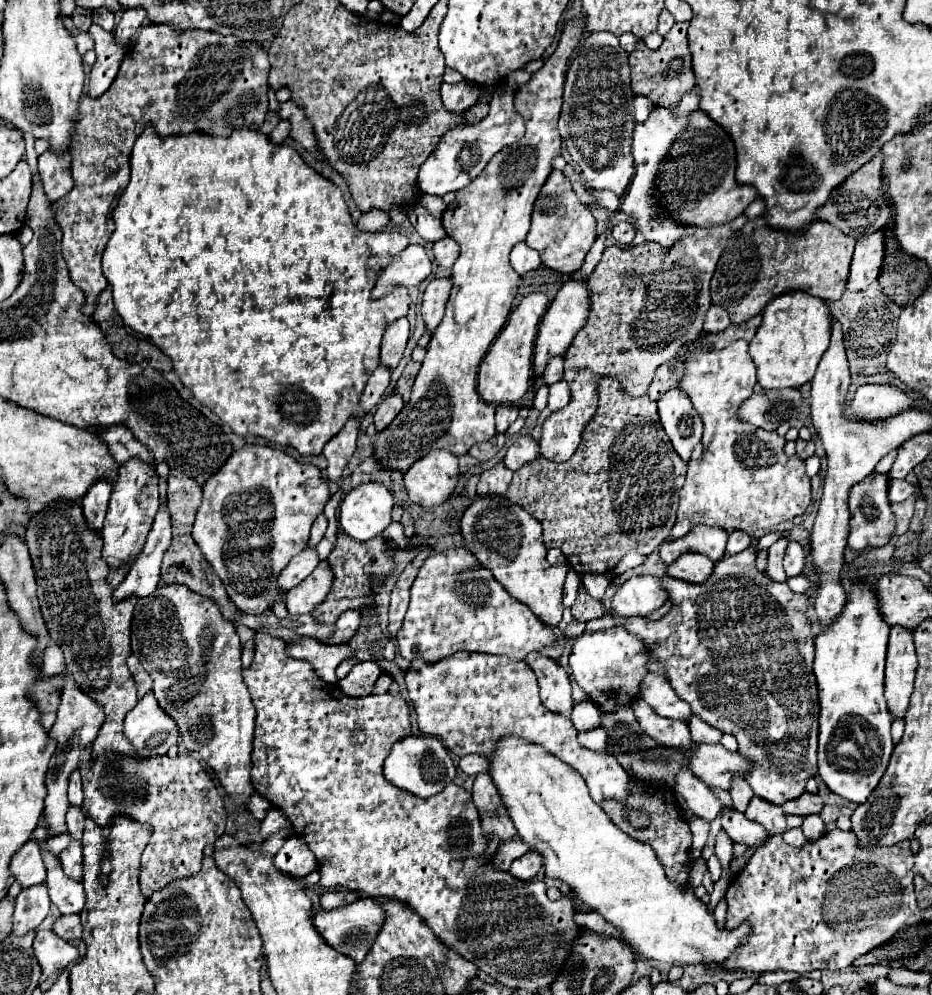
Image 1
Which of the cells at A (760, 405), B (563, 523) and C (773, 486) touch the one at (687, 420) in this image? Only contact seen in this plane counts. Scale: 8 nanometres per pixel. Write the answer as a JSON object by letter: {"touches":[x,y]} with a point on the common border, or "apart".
{"A":"apart","B":{"touches":[667,435]},"C":{"touches":[694,409]}}

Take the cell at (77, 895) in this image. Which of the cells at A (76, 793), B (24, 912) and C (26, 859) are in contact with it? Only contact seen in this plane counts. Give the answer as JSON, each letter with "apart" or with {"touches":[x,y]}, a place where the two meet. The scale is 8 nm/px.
{"A":"apart","B":{"touches":[48,893]},"C":{"touches":[44,866]}}

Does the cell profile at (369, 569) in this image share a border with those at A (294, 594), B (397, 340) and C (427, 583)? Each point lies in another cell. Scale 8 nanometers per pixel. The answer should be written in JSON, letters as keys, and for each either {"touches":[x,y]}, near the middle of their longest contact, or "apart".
{"A":{"touches":[332,584]},"B":"apart","C":"apart"}

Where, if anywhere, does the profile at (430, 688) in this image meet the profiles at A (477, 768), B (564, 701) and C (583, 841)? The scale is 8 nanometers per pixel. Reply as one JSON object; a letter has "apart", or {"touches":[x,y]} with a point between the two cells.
{"A":{"touches":[474,753]},"B":{"touches":[539,692]},"C":{"touches":[552,755]}}

